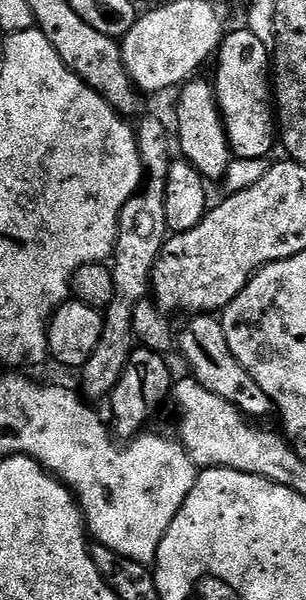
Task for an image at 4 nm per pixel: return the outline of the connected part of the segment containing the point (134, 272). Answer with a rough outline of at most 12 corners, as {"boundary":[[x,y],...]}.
{"boundary":[[135,126],[143,185],[123,204],[111,259],[115,296],[86,399],[108,399],[135,349],[133,313],[165,247],[171,130]]}

